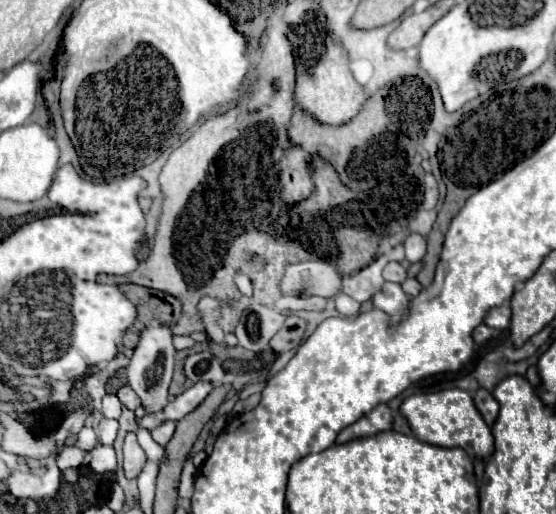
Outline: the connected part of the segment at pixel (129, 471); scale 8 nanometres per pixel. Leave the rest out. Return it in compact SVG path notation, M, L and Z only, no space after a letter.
M126 433L124 439L124 473L126 477L138 477L146 463L146 453L136 441L136 433Z

